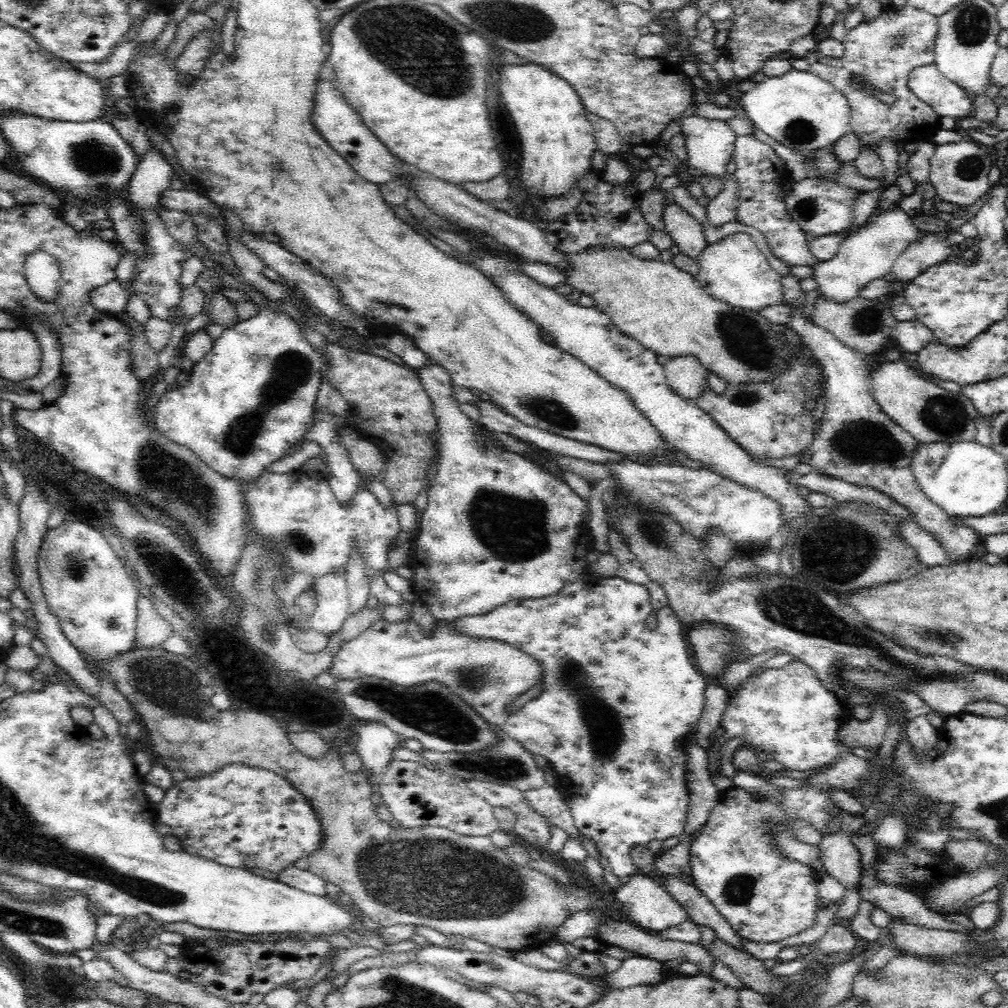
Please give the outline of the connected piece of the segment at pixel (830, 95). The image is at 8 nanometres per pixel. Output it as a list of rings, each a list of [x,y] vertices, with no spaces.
[[[793,68],[781,76],[767,77],[756,88],[740,94],[735,104],[744,108],[746,116],[762,132],[806,157],[816,150],[832,147],[851,132],[848,99],[834,85],[810,71]]]

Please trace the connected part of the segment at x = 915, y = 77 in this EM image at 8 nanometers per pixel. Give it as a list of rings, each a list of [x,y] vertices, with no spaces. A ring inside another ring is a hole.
[[[935,63],[915,68],[909,74],[908,87],[941,117],[966,117],[972,110],[972,96],[942,75]]]

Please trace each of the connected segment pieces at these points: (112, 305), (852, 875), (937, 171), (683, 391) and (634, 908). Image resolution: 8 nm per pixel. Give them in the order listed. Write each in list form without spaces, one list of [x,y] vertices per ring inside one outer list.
[[[116,279],[92,289],[88,297],[90,297],[90,304],[96,309],[114,314],[126,311],[130,295],[127,286]]]
[[[842,811],[841,832],[826,836],[819,845],[820,859],[826,867],[827,874],[832,875],[832,878],[846,889],[854,888],[856,891],[860,889],[864,872],[862,857],[850,838],[867,824],[868,814],[870,812],[864,815],[850,815]]]
[[[966,140],[936,147],[931,158],[929,181],[936,189],[938,200],[956,204],[962,213],[978,198],[987,194],[991,187],[988,173],[992,168],[992,158],[988,158],[984,151],[974,142],[966,142]]]
[[[696,357],[669,358],[668,363],[663,368],[668,386],[678,394],[678,397],[682,397],[686,401],[694,402],[705,392],[704,390],[708,390],[706,378],[709,372],[704,369]]]
[[[636,871],[627,884],[623,884],[616,891],[613,891],[611,888],[610,890],[615,898],[615,902],[628,910],[629,915],[626,919],[642,929],[655,933],[689,920],[688,913],[682,908],[681,904],[669,898],[668,893],[660,889],[655,884],[654,877],[648,874]]]

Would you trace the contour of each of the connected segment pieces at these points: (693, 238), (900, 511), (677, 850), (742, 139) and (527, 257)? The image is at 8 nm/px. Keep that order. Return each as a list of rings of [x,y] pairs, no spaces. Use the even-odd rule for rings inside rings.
[[[672,200],[664,207],[664,230],[678,246],[679,252],[697,258],[707,247],[704,226],[692,217],[682,206]]]
[[[815,471],[806,474],[806,476],[790,472],[786,474],[786,480],[789,480],[789,482],[798,487],[804,486],[804,488],[808,488],[812,492],[821,492],[826,496],[831,496],[833,502],[862,501],[880,507],[886,513],[890,513],[902,521],[909,520],[911,517],[909,510],[905,506],[902,506],[899,502],[887,496],[887,494],[882,494],[870,486],[850,484],[849,482],[840,480],[840,478],[819,474]]]
[[[690,836],[681,838],[675,847],[664,851],[655,858],[656,870],[662,874],[672,874],[676,878],[682,878],[684,882],[693,884],[692,868],[690,866],[690,846],[692,838]]]
[[[738,136],[733,154],[737,164],[734,177],[738,179],[738,208],[736,219],[760,230],[776,257],[788,267],[816,266],[819,261],[809,249],[809,240],[800,225],[792,220],[785,207],[783,182],[787,177],[785,163],[768,144],[756,140],[754,136]]]
[[[414,169],[409,177],[405,178],[405,185],[412,189],[415,192],[414,196],[422,200],[430,210],[433,210],[434,214],[455,223],[456,226],[464,230],[476,230],[494,237],[522,261],[550,264],[550,266],[563,270],[567,275],[570,272],[570,263],[568,263],[566,254],[556,250],[556,247],[547,241],[544,231],[536,223],[533,224],[524,218],[510,216],[500,209],[494,208],[488,201],[481,201],[474,195],[468,194],[458,185],[424,175],[420,169]]]

